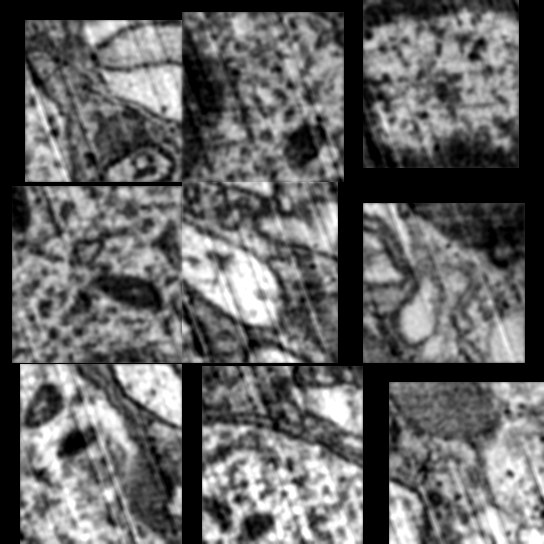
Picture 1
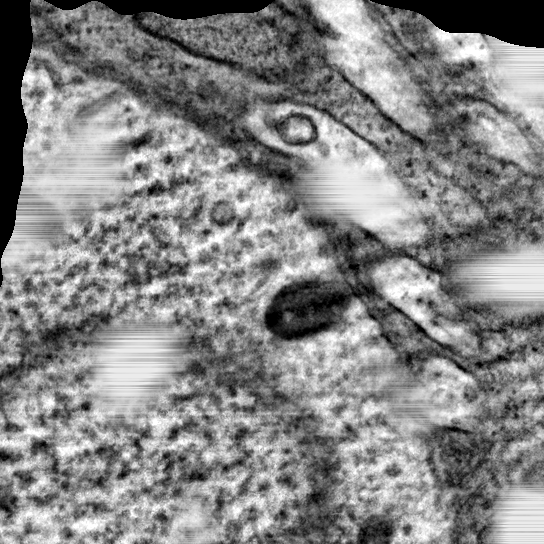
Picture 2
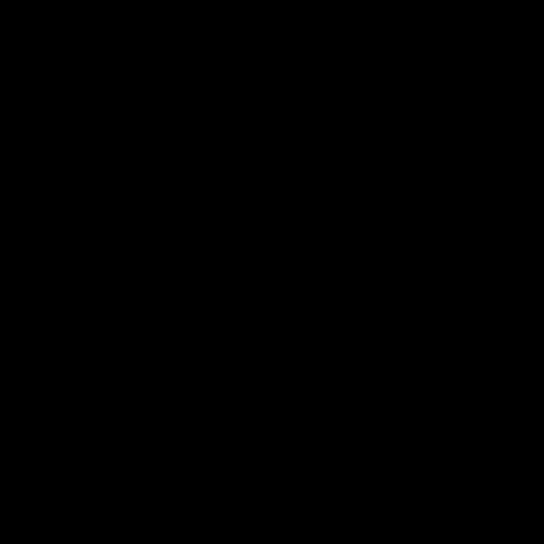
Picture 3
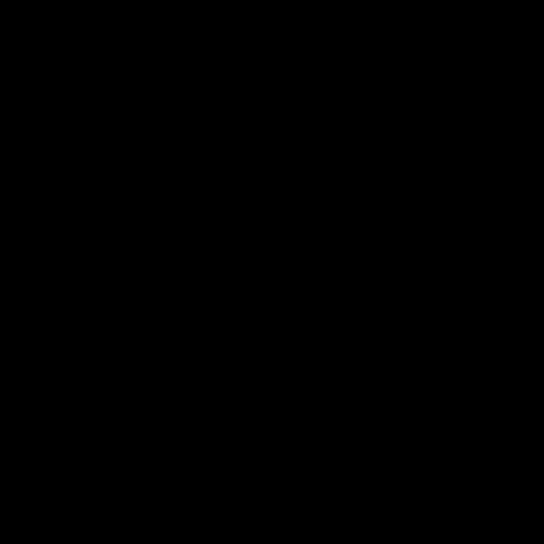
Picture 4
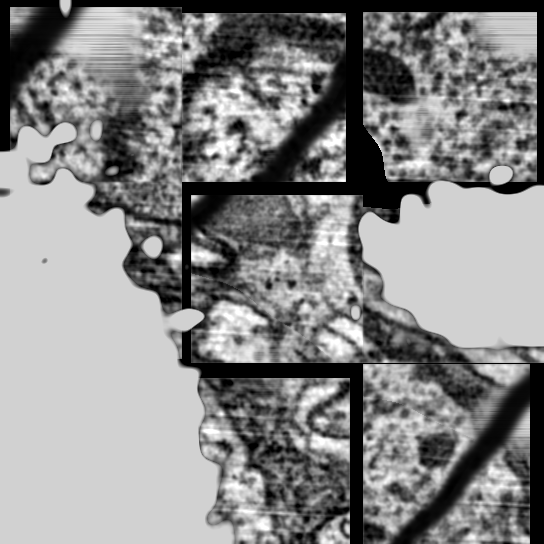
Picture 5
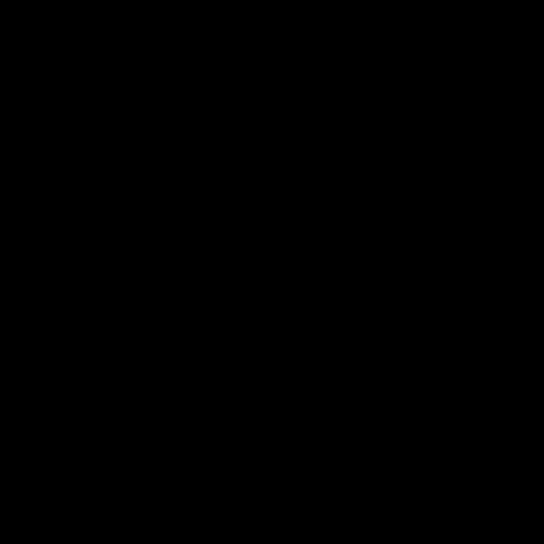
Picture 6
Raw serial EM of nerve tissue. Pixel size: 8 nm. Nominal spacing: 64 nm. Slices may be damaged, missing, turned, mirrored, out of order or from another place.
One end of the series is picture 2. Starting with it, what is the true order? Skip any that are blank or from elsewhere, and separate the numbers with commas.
2, 5, 1

